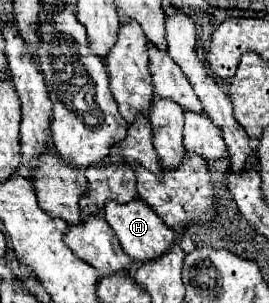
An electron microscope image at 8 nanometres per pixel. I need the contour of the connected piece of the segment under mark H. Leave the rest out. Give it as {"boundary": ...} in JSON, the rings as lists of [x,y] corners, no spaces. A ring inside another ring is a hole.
{"boundary":[[[135,198],[131,202],[127,202],[127,204],[107,200],[107,204],[105,204],[105,220],[115,230],[117,238],[121,242],[121,248],[133,260],[141,260],[141,262],[143,260],[153,260],[157,256],[161,256],[175,242],[175,232],[141,198]]]}

